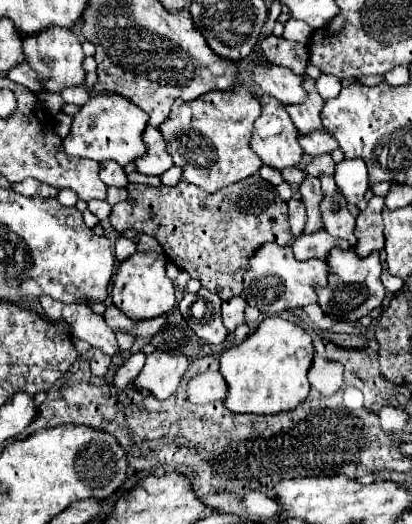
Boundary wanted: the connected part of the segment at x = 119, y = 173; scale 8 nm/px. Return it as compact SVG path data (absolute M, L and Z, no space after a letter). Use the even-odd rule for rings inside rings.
M102 161L100 163L100 179L110 187L126 187L128 185L126 171L116 161Z

